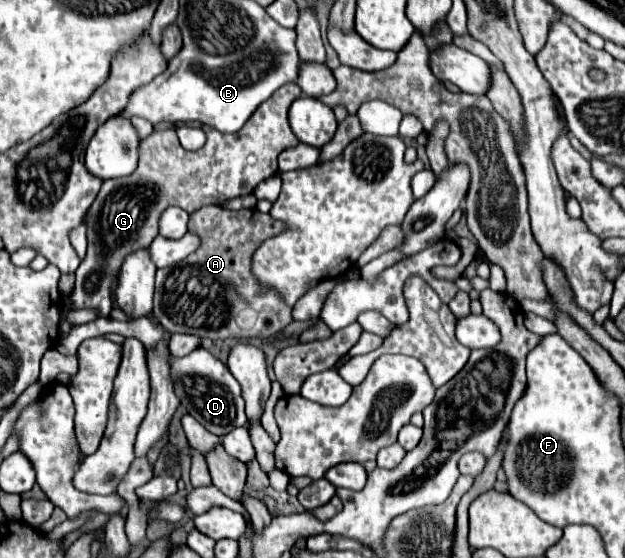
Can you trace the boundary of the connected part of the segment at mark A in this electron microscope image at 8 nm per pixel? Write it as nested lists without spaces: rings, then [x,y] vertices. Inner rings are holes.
[[[218,205],[200,207],[190,215],[188,231],[200,237],[200,247],[190,253],[182,265],[166,267],[156,271],[156,293],[154,293],[154,317],[170,331],[170,333],[190,333],[198,335],[200,339],[228,339],[228,337],[272,337],[278,331],[282,331],[288,323],[292,323],[290,307],[278,297],[274,289],[262,287],[250,271],[252,253],[262,245],[264,239],[270,239],[284,231],[284,225],[276,219],[272,219],[268,213],[262,213],[258,209],[240,209],[240,211],[228,211]],[[174,273],[174,289],[168,287],[168,279]]]

